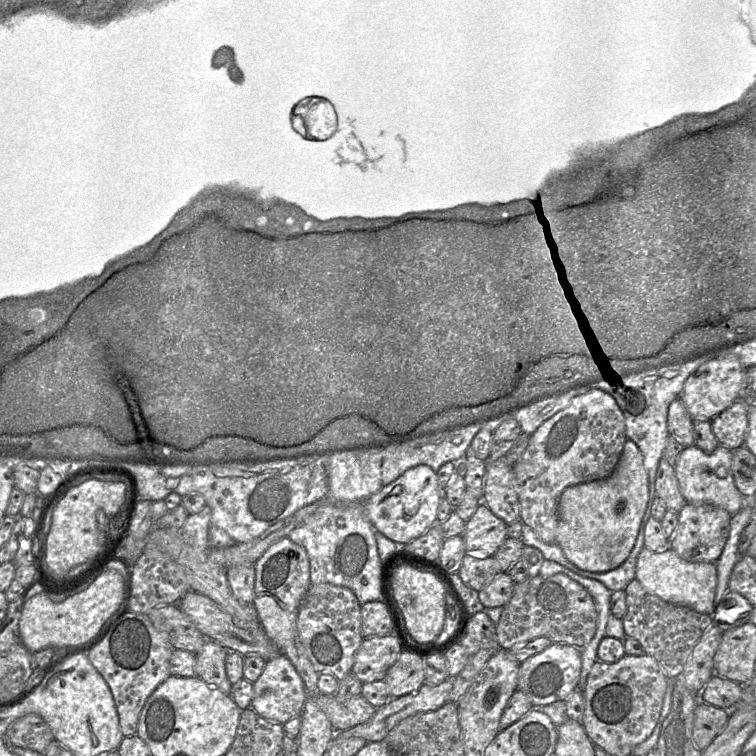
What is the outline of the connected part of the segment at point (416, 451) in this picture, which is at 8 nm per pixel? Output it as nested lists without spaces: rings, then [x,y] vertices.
[[[473,423],[466,426],[453,428],[426,436],[422,436],[402,443],[392,443],[387,445],[382,453],[381,463],[381,483],[386,486],[395,481],[406,470],[418,465],[426,465],[435,472],[447,462],[459,462],[466,456],[471,441],[483,423]]]

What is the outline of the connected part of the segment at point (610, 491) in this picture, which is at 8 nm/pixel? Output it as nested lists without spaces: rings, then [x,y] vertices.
[[[626,439],[618,464],[612,474],[604,479],[566,487],[558,501],[558,526],[556,544],[566,558],[578,568],[604,573],[617,568],[629,556],[637,538],[641,521],[649,501],[649,479],[643,455],[631,439]]]

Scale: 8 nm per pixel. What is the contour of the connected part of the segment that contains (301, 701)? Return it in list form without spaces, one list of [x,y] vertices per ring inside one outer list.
[[[281,654],[266,661],[263,672],[253,683],[250,707],[265,719],[284,724],[301,715],[306,699],[307,691],[300,675],[291,661]]]

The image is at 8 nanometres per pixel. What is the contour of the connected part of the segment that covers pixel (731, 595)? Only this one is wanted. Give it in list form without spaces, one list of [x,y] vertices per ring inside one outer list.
[[[728,590],[712,613],[713,623],[723,632],[749,622],[753,606],[742,595]]]

